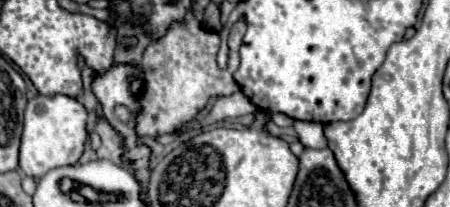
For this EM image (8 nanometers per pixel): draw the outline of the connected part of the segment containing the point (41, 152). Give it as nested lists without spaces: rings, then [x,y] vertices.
[[[64,94],[36,96],[28,100],[22,146],[20,146],[20,170],[26,176],[40,178],[48,170],[76,164],[84,152],[84,144],[88,138],[86,118],[88,118],[86,108],[76,98]]]

